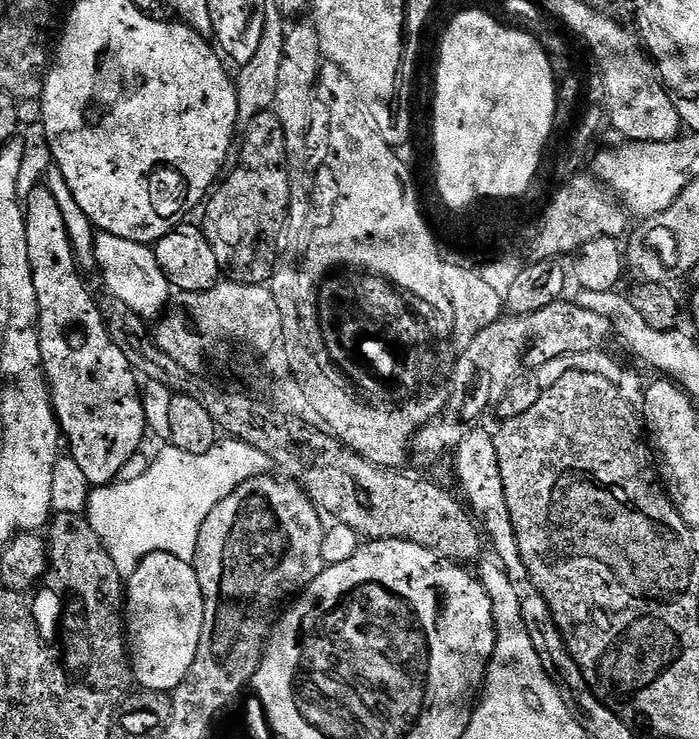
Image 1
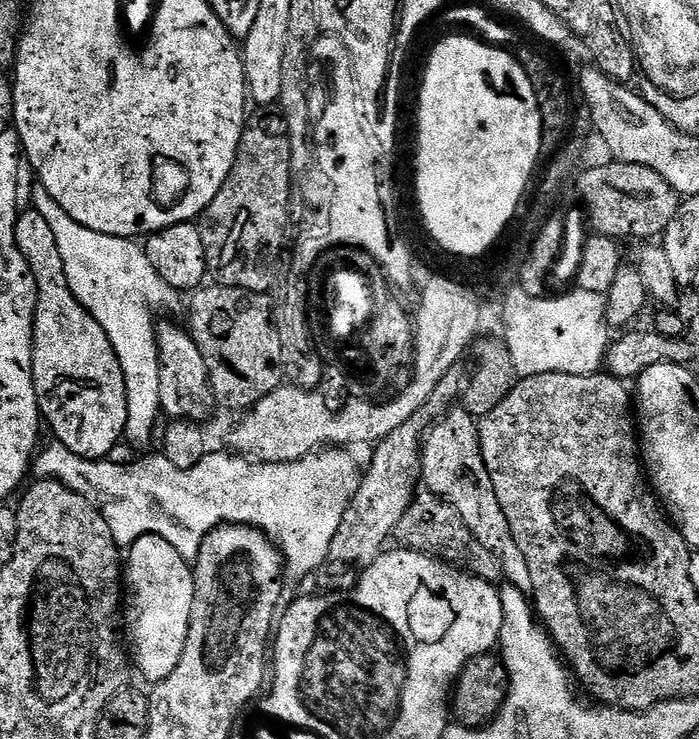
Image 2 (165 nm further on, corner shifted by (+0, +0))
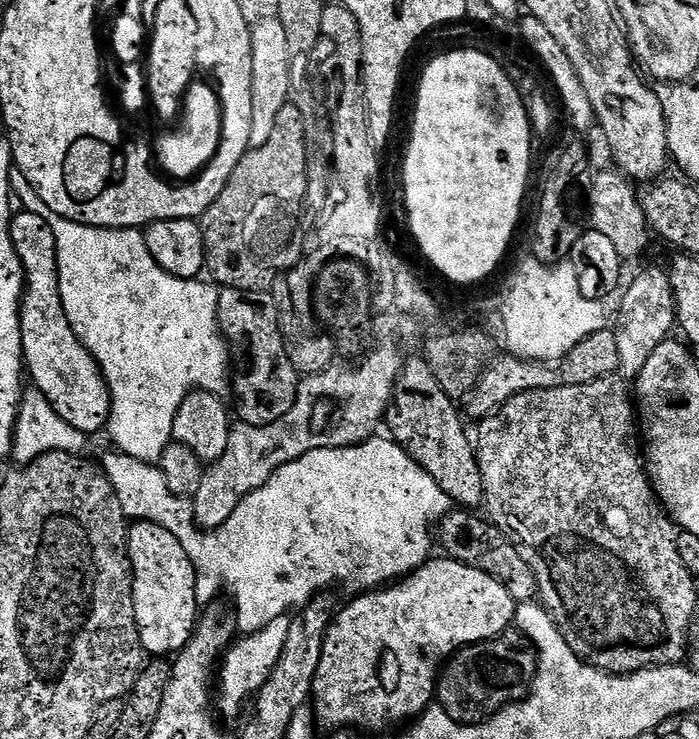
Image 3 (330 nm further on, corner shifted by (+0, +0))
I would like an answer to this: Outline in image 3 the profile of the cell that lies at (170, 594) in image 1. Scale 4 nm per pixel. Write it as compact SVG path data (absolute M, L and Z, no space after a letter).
M141 520L129 527L128 554L132 557L134 614L145 653L152 658L168 658L173 654L180 653L192 640L192 635L196 633L198 619L196 571L186 554L186 550L182 550L182 542L178 542L178 538L174 538L174 534L170 534L170 530L166 530L160 524Z

